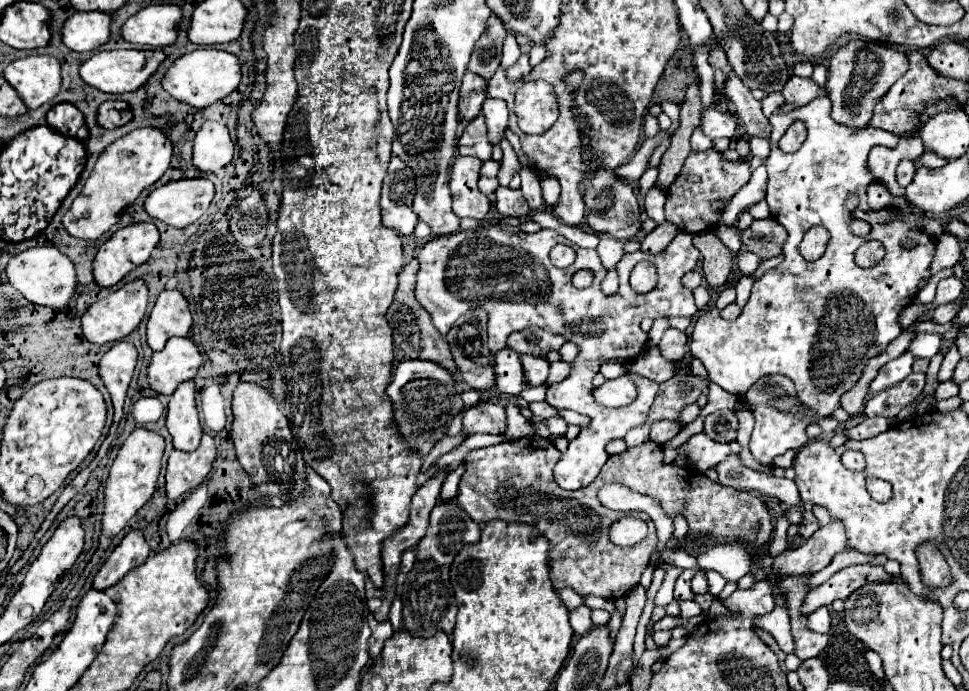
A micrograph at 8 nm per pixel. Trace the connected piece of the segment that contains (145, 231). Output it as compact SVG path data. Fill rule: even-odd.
M139 222L139 224L131 224L131 226L117 230L105 244L101 244L101 248L95 256L93 278L95 278L97 286L103 286L103 288L115 286L131 270L145 264L149 260L153 248L157 246L157 242L159 242L159 230L155 228L153 222Z

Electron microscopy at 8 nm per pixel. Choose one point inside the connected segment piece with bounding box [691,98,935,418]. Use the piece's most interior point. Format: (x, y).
(819, 322)

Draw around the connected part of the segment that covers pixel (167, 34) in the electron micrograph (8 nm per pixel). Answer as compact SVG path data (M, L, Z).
M155 4L139 10L121 26L121 36L133 44L167 46L177 38L181 8L175 4Z

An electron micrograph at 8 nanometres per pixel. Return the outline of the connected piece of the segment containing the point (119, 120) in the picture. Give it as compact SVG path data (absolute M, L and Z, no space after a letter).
M121 100L105 102L99 106L99 112L97 112L97 124L103 126L105 130L125 126L131 118L133 118L133 112L131 112L129 104L121 102Z

